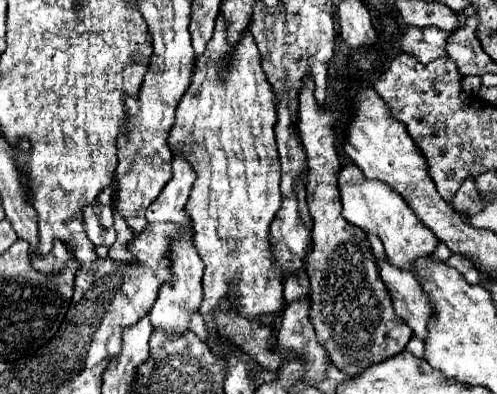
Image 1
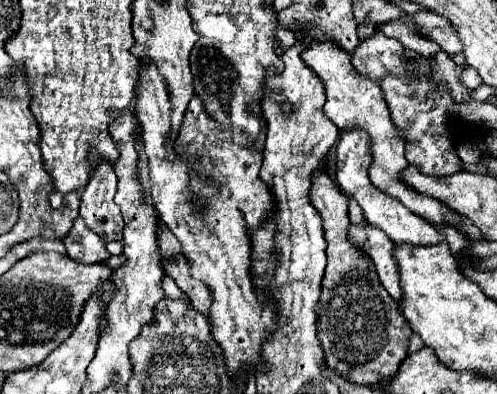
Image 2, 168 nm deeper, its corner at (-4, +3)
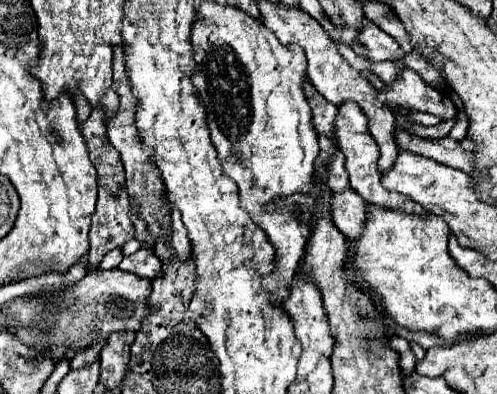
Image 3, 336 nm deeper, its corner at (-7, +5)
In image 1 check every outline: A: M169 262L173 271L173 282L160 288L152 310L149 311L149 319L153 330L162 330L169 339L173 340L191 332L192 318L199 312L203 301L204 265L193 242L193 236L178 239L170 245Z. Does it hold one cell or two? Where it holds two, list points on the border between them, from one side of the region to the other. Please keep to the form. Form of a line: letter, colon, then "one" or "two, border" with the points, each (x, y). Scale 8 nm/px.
A: one

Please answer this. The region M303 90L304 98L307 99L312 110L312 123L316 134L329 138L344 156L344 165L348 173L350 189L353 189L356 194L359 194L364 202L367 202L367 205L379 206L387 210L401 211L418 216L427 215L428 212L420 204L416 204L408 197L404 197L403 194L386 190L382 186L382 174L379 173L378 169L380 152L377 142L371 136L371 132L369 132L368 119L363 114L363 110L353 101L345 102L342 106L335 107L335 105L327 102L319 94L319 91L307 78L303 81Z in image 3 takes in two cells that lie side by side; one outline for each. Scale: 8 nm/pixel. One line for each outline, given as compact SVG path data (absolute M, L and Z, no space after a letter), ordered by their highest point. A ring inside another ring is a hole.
M305 78L303 81L304 98L312 110L312 123L316 134L326 136L331 142L336 143L335 122L338 114L338 107L327 102L319 91Z
M349 101L342 104L342 106L338 106L335 132L337 134L335 145L344 156L344 165L348 173L350 189L353 189L356 194L359 194L364 202L367 202L367 205L379 206L387 210L401 211L418 216L427 215L428 212L420 204L416 204L408 197L404 197L403 194L386 190L382 186L382 174L379 173L378 169L380 152L377 142L375 142L375 139L371 136L371 132L369 132L367 116L363 114L363 110L355 102Z

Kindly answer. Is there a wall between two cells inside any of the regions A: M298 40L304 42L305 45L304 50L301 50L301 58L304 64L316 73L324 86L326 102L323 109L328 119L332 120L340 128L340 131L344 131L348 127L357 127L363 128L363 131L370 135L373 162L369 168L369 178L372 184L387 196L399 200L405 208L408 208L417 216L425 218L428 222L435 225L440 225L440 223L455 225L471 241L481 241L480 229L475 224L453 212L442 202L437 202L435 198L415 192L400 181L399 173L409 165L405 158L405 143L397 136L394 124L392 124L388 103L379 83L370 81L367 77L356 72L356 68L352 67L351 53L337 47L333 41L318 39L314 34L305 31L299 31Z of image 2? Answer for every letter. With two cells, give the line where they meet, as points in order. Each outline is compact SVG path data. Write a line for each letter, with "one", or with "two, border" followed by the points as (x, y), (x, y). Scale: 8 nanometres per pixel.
A: one

